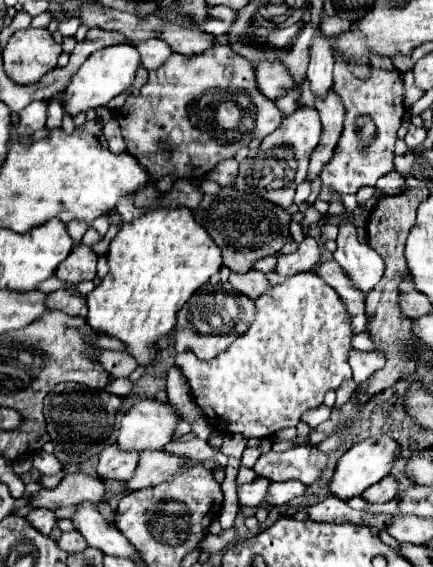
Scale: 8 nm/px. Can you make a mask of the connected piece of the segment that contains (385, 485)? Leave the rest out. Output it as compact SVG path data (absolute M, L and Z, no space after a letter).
M386 477L386 479L382 479L382 483L370 485L360 497L368 503L386 503L386 501L392 501L396 493L398 493L396 481L392 477Z

